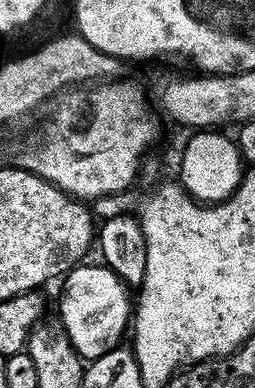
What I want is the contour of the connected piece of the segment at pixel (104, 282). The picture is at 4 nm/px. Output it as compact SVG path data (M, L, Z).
M83 262L76 268L71 268L66 273L62 284L62 301L58 308L60 319L72 346L76 349L83 361L89 362L108 354L108 350L119 347L123 343L122 335L127 335L128 329L132 324L132 296L129 296L128 285L116 275L111 268L106 267L101 262Z

